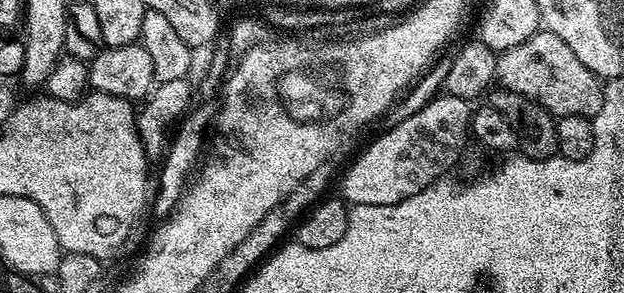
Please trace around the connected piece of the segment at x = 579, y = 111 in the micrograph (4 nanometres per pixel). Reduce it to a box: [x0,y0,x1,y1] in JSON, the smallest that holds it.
[496,30,605,120]

